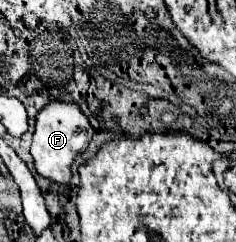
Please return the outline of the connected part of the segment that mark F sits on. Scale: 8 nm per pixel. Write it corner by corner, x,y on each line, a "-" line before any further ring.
53,101
45,105
35,117
35,133
33,133
33,145
31,145
31,155
35,159
37,173
61,185
69,183
71,163
77,153
85,151
91,137
93,137
93,127
77,103

